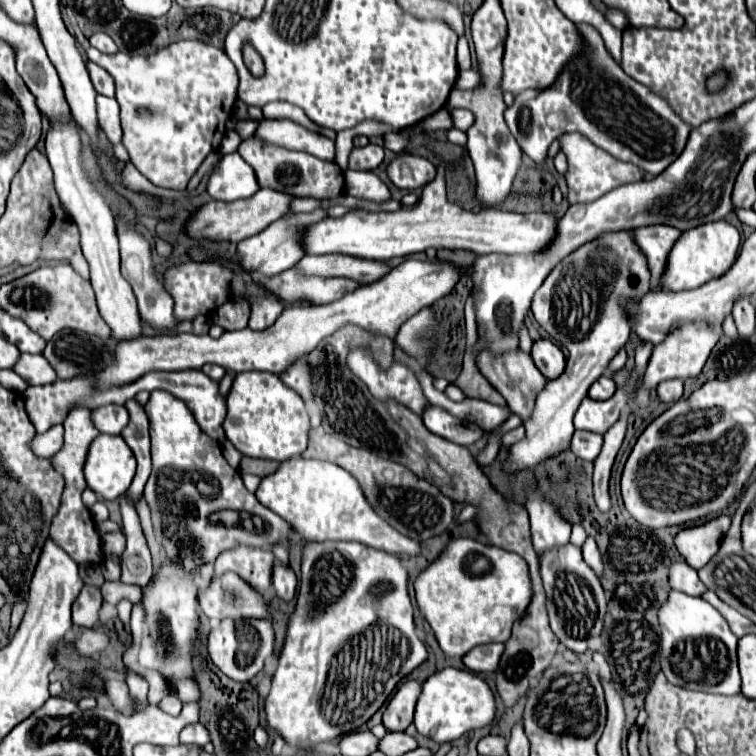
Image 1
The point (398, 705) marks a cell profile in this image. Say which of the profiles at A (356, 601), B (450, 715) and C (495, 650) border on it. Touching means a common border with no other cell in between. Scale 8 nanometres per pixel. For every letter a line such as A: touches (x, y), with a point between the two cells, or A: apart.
A: touches (398, 685)
B: touches (416, 702)
C: apart

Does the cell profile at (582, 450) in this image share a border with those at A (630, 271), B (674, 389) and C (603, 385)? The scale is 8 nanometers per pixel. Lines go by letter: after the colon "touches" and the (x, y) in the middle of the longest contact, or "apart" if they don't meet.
A: touches (570, 439)
B: apart
C: apart

